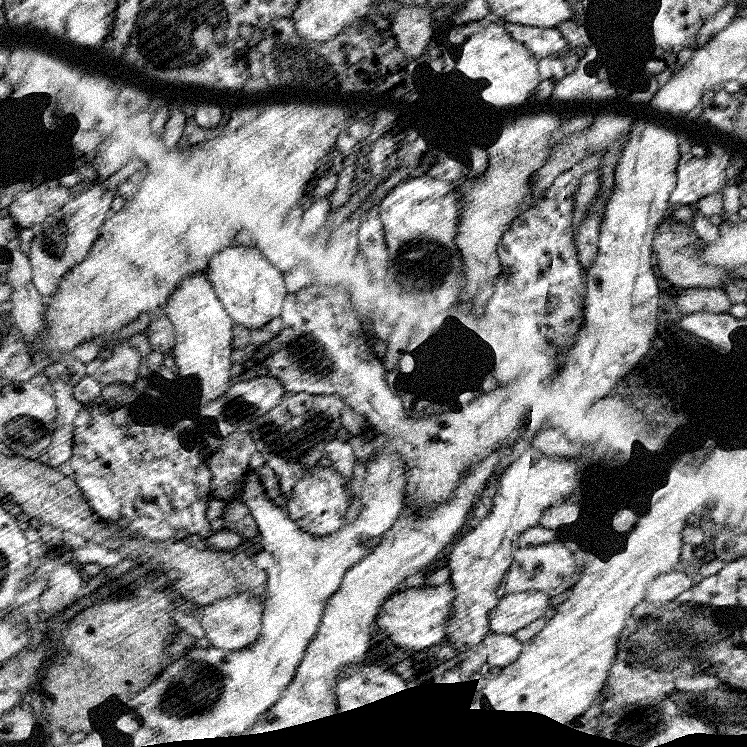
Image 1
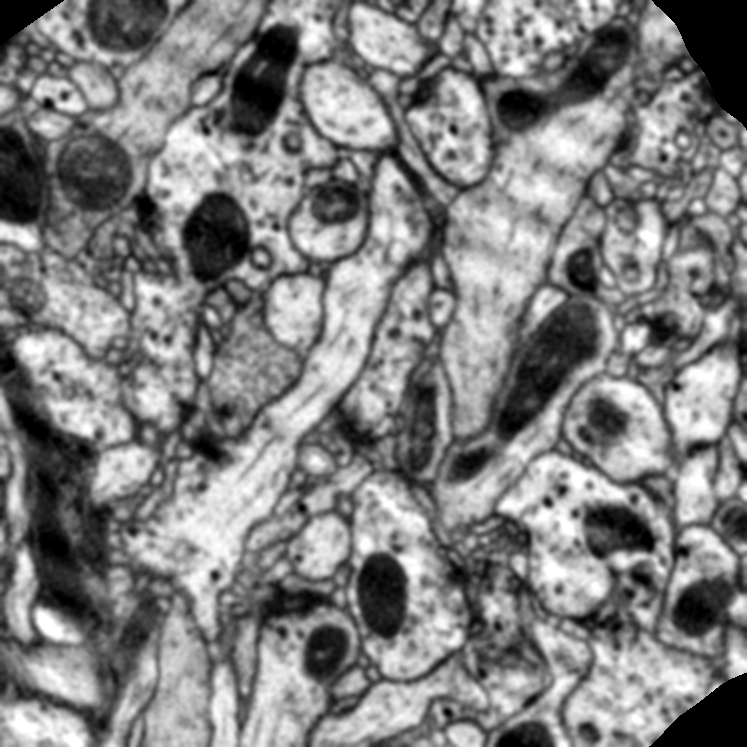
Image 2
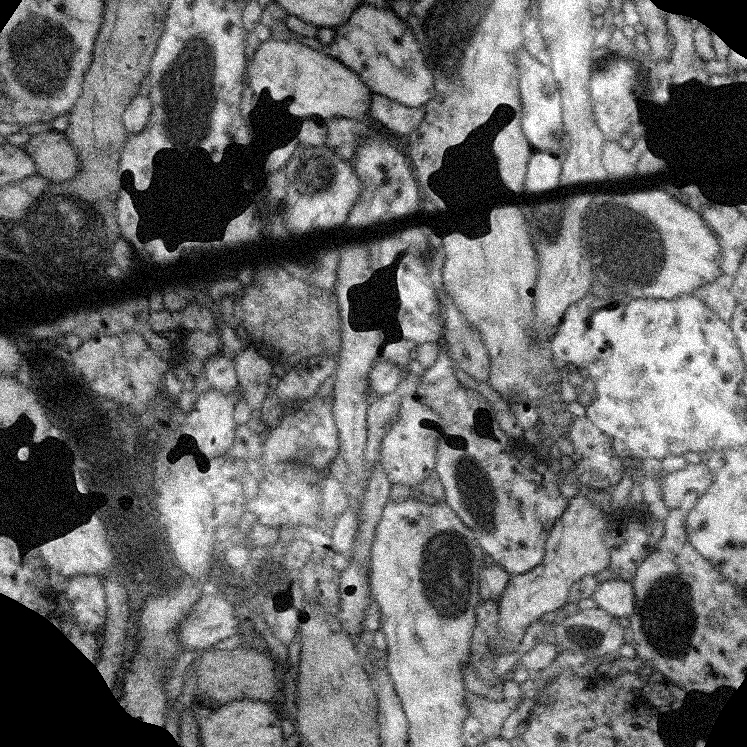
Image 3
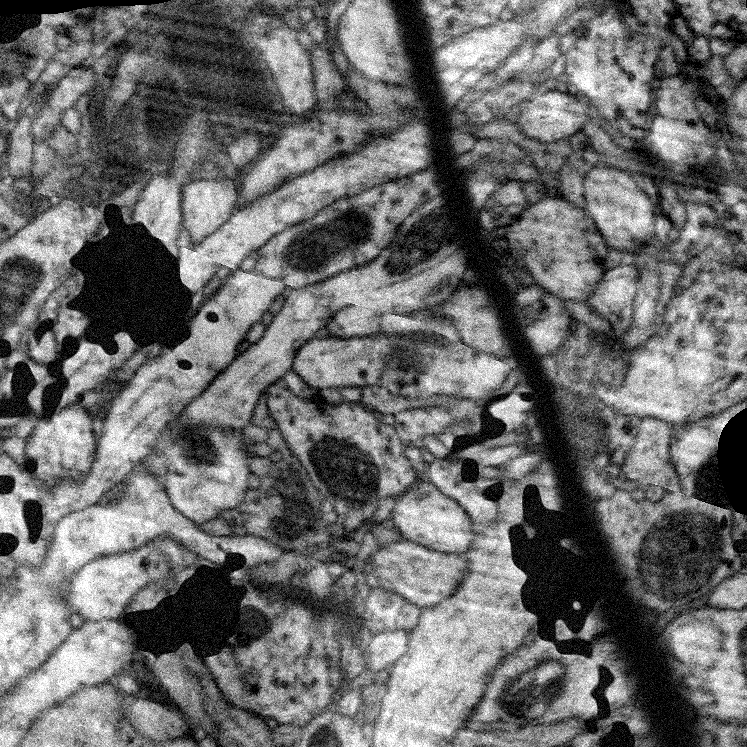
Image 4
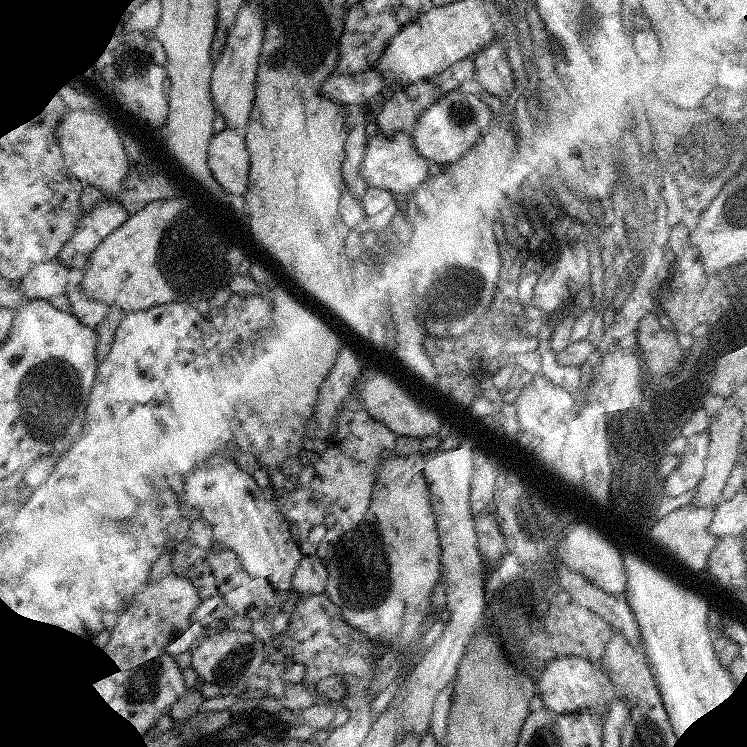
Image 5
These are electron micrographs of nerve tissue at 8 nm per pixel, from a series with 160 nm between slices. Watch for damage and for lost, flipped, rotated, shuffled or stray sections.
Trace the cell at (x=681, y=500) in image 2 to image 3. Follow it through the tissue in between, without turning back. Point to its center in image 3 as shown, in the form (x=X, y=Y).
(x=735, y=231)

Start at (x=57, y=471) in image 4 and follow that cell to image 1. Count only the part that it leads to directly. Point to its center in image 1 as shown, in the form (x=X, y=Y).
(x=416, y=618)

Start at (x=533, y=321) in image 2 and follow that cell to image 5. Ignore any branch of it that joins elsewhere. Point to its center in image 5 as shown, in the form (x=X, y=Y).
(x=227, y=159)

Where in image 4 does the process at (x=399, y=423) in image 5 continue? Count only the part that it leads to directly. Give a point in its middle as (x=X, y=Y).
(x=423, y=515)

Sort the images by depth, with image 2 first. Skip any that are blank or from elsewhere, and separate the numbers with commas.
2, 3, 5, 1, 4

